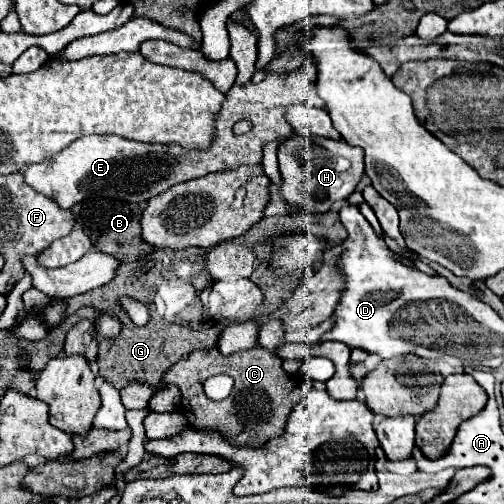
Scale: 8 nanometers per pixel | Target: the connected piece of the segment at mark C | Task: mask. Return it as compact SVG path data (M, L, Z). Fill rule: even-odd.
M216 347L194 351L188 359L178 361L174 367L166 371L164 383L174 383L180 387L182 391L180 411L186 415L188 423L194 429L210 427L210 431L218 431L234 447L252 447L252 449L260 449L270 439L284 433L284 423L288 421L292 407L310 391L308 381L294 383L294 379L282 369L282 361L268 355L268 351L264 351L262 347L238 351L236 355L228 355L228 357L224 357ZM218 373L230 375L234 379L234 389L230 397L226 397L224 401L210 401L204 395L202 385L208 377ZM204 421L208 421L208 425Z

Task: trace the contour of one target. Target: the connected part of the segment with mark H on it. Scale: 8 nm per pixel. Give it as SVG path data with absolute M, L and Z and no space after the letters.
M292 135L278 147L278 163L282 173L280 193L290 203L292 213L300 213L304 209L326 213L334 203L348 199L364 175L364 151L326 137L308 139Z

